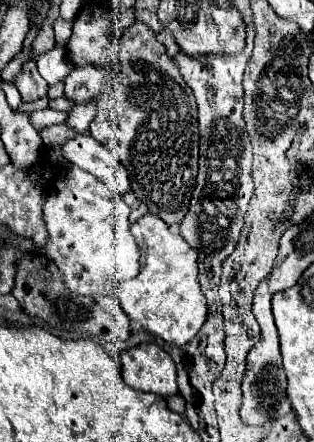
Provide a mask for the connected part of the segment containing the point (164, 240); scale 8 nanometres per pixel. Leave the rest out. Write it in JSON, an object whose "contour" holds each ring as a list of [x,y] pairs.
{"contour":[[[146,214],[138,222],[131,224],[130,231],[142,252],[140,274],[114,288],[110,294],[94,296],[115,296],[123,312],[139,323],[144,332],[160,336],[164,342],[182,346],[196,336],[208,316],[206,298],[200,292],[200,284],[196,278],[198,252],[180,234],[170,232],[170,228],[152,214]]]}

